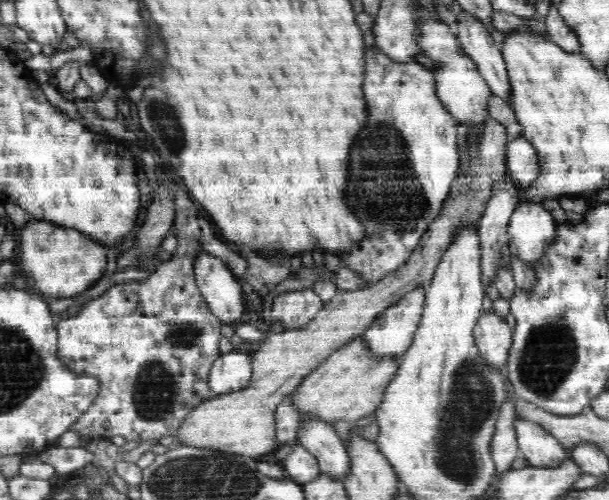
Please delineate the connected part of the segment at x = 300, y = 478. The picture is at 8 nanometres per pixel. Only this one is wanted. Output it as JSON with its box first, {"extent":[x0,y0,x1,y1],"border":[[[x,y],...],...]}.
{"extent":[281,445,321,484],"border":[[[297,445],[281,462],[287,478],[304,484],[318,478],[321,473],[316,458],[301,445]]]}

